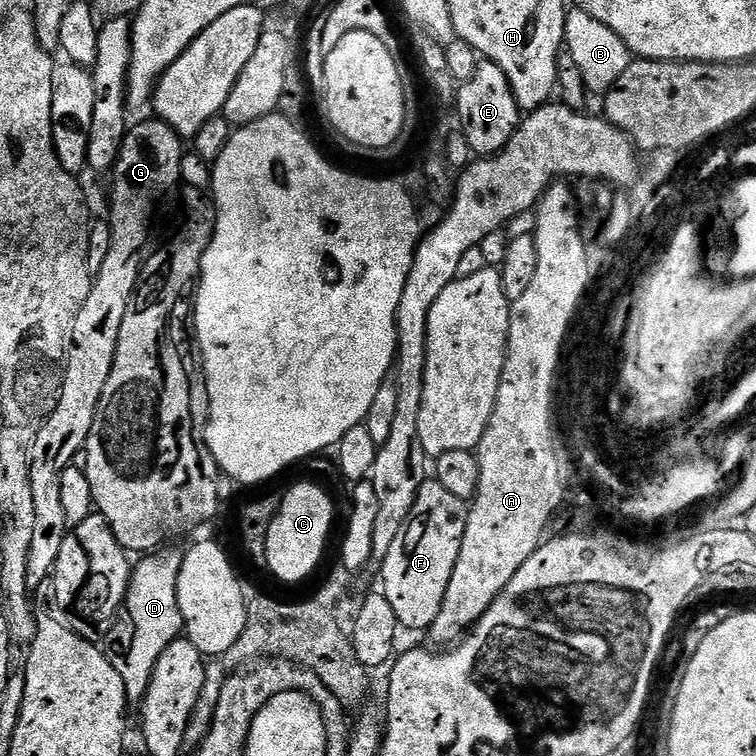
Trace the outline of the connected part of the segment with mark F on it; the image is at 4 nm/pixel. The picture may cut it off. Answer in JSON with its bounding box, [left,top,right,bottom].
[382,479,465,633]

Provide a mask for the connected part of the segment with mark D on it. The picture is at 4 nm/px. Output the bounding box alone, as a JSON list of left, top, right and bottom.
[116,546,184,701]

